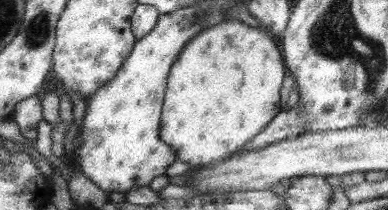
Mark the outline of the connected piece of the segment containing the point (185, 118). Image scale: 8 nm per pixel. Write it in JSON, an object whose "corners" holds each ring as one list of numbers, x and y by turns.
{"corners":[[224,21,224,23,218,23,218,25,202,30,200,34,196,34,190,41,186,42,184,49,178,54,172,69,169,71,168,81,165,85,164,102,161,106,160,138,162,142,166,142,174,150,174,156,190,167,193,165,209,166,241,151,242,146,247,146,250,139,254,138,258,131,262,131,262,127,266,127,270,119,273,119,274,115,280,111,278,89,280,89,282,77,284,77,284,64,274,39,268,37,268,33,263,28,246,27,240,21]]}

